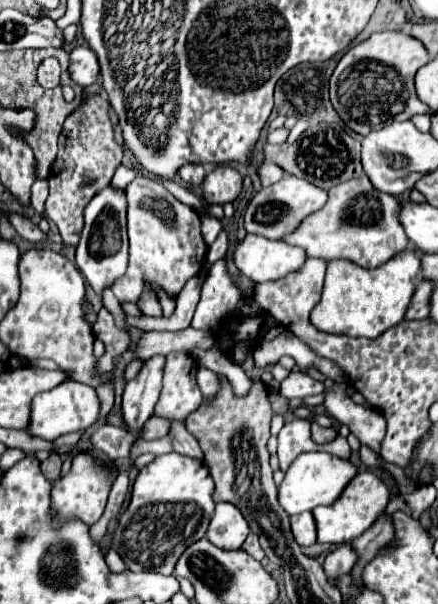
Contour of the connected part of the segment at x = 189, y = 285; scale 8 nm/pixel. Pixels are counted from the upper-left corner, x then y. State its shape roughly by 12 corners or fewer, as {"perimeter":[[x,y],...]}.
{"perimeter":[[202,278],[186,282],[170,318],[132,318],[140,330],[182,330],[190,326],[200,300]]}

